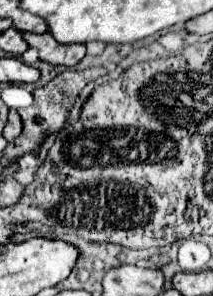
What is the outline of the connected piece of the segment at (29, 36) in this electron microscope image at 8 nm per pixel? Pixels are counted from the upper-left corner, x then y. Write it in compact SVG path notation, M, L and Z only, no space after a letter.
M47 31L43 35L35 33L23 33L23 39L29 47L35 47L39 51L39 59L51 65L65 65L73 67L77 65L85 55L85 45L61 45L53 39L53 35Z

